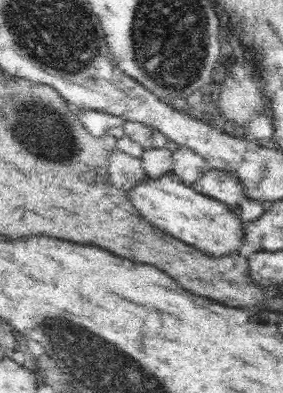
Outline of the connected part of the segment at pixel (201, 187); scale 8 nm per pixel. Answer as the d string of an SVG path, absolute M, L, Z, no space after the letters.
M210 168L191 187L232 207L235 207L236 202L243 196L235 178Z

